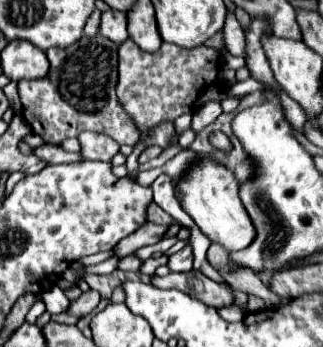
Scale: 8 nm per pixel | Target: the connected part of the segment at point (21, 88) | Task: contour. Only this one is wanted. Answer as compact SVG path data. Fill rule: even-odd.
M96 34L94 38L82 36L74 46L68 48L54 48L48 50L50 70L40 80L20 80L18 82L18 94L24 106L24 120L30 124L34 134L40 134L46 144L62 144L66 138L78 136L86 130L100 132L106 136L112 136L118 144L130 144L134 146L140 140L138 128L134 126L134 120L122 110L118 96L116 96L116 84L118 84L118 44L110 42L108 38L102 38Z

